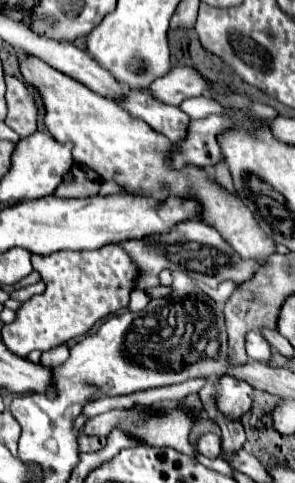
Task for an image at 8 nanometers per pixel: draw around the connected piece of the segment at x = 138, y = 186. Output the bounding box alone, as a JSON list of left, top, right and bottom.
[18,53,276,265]

